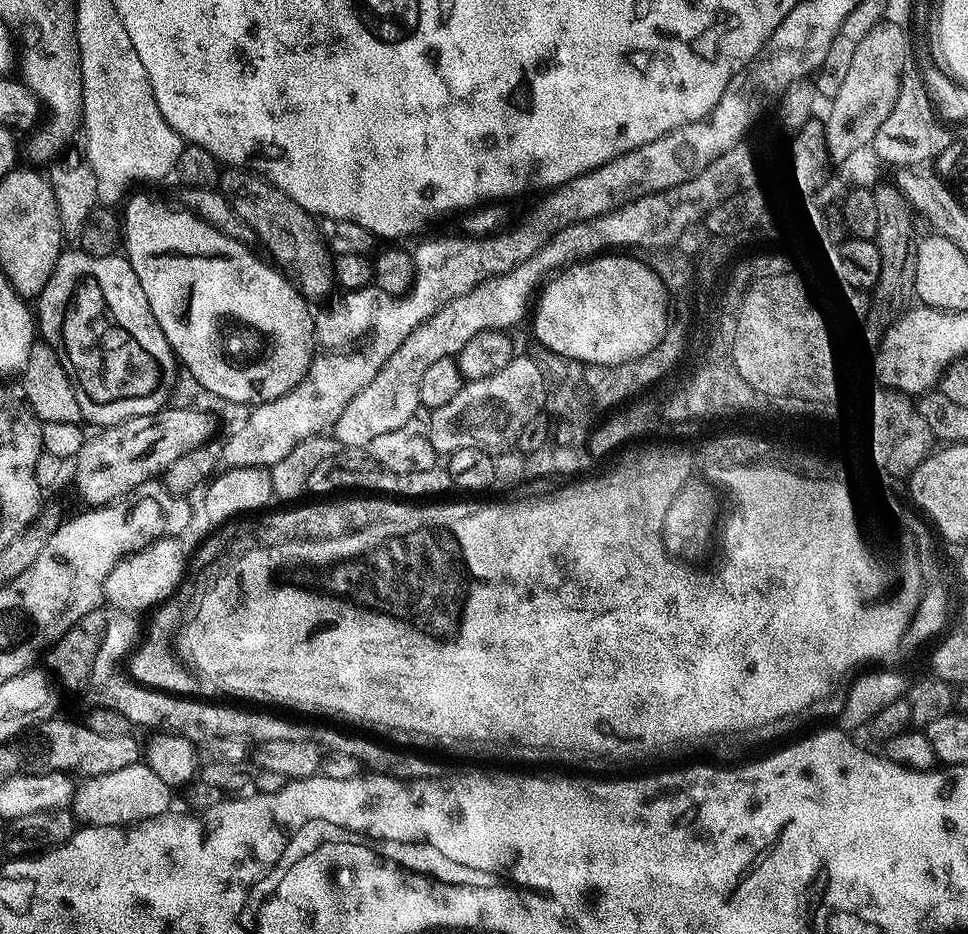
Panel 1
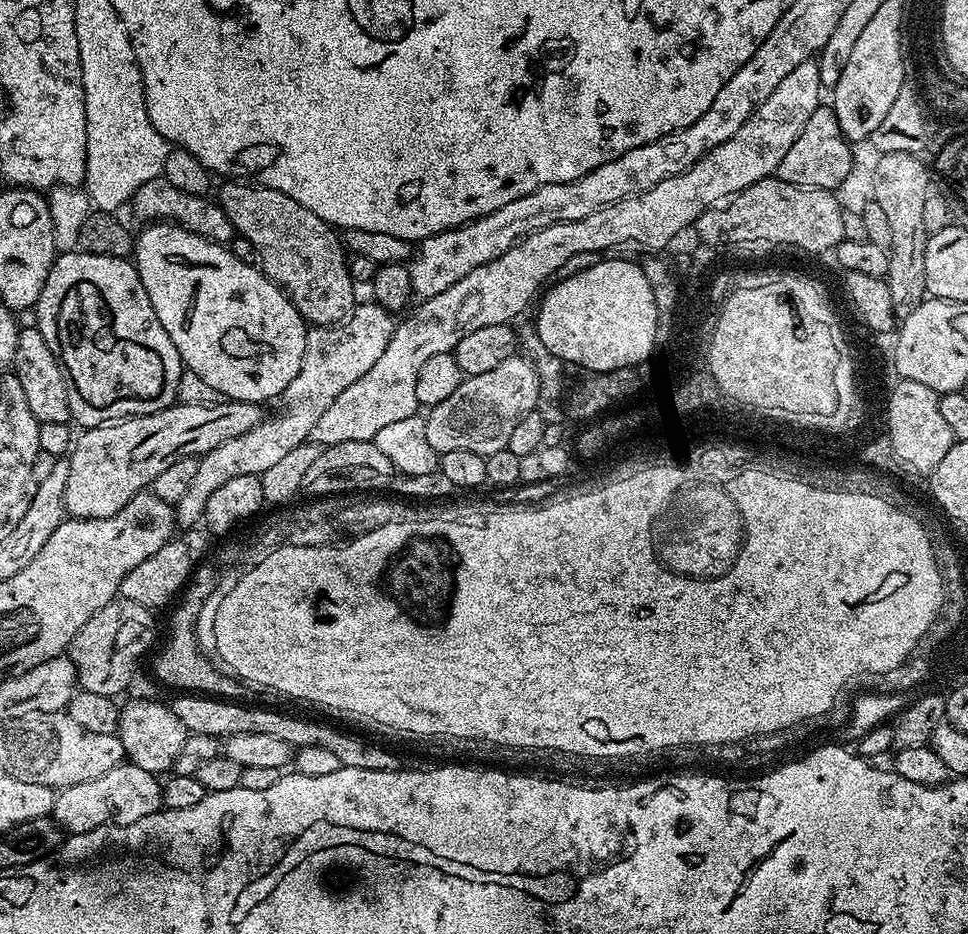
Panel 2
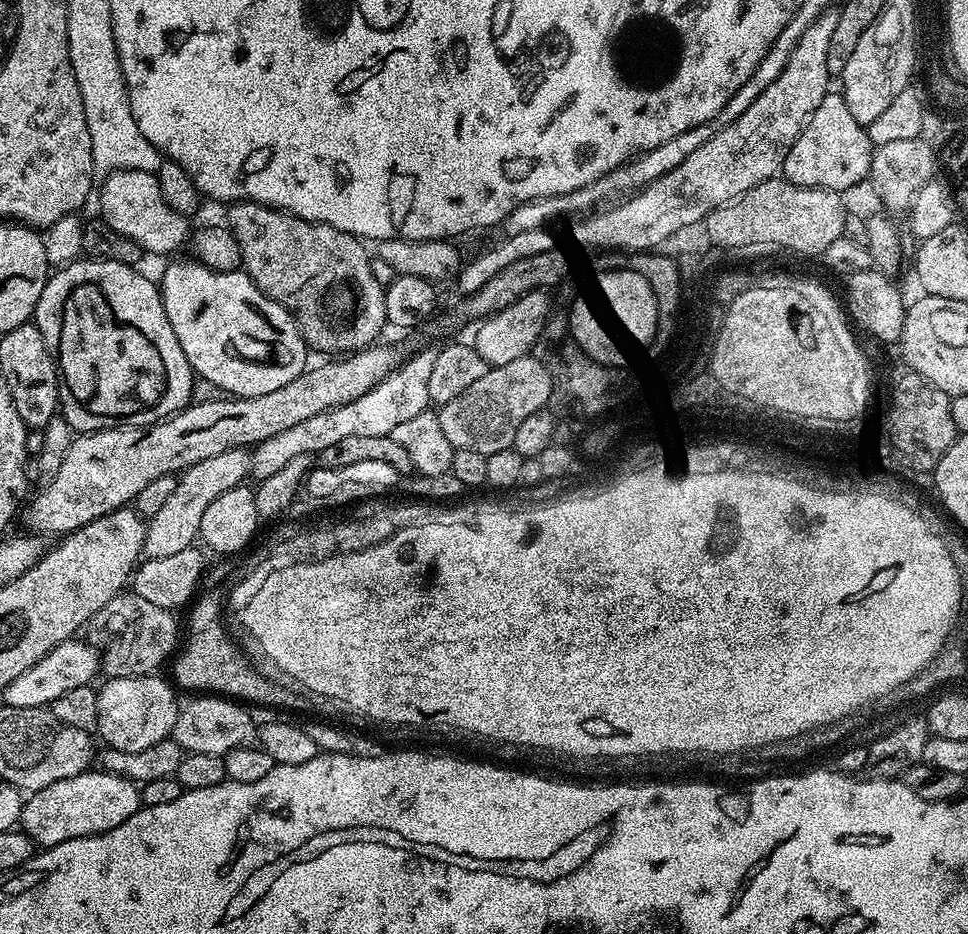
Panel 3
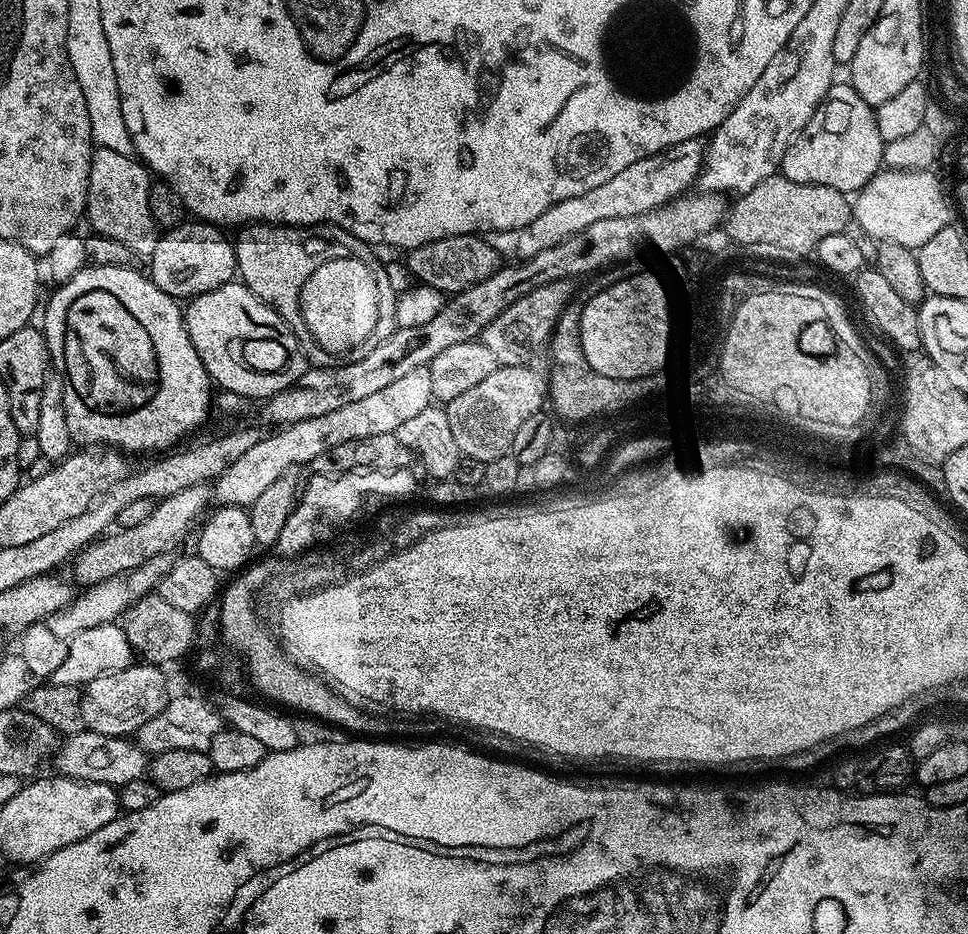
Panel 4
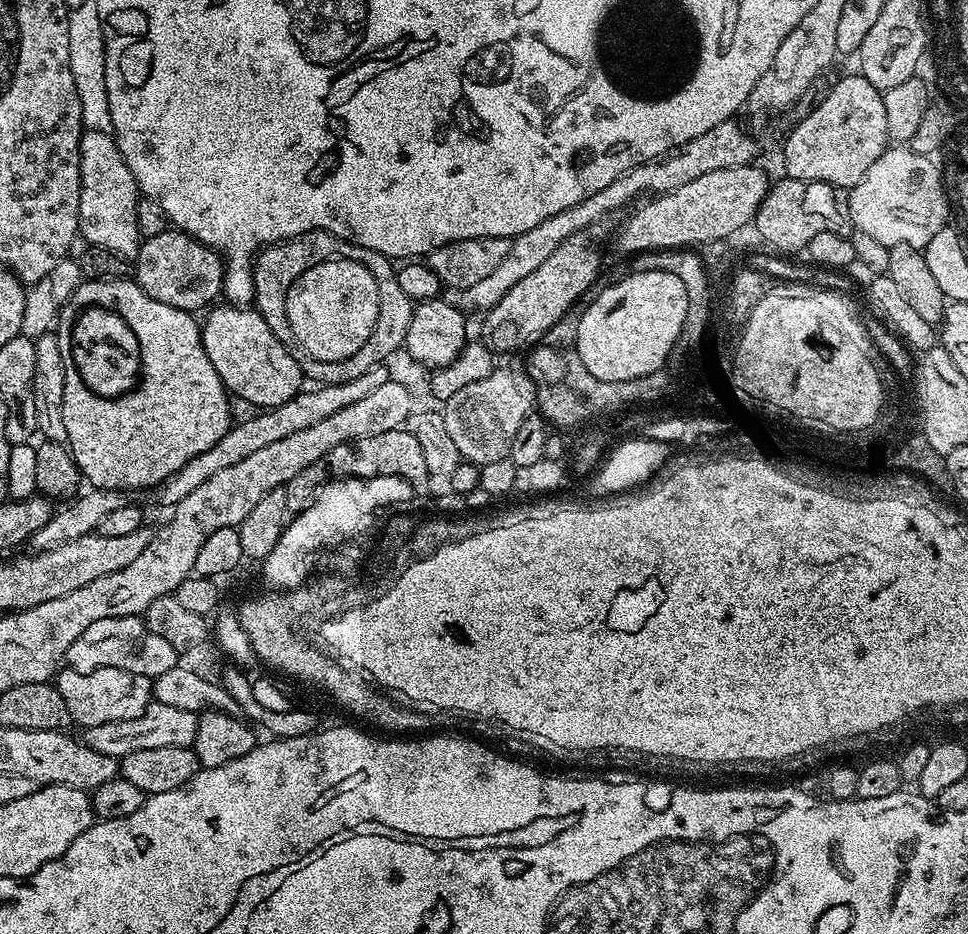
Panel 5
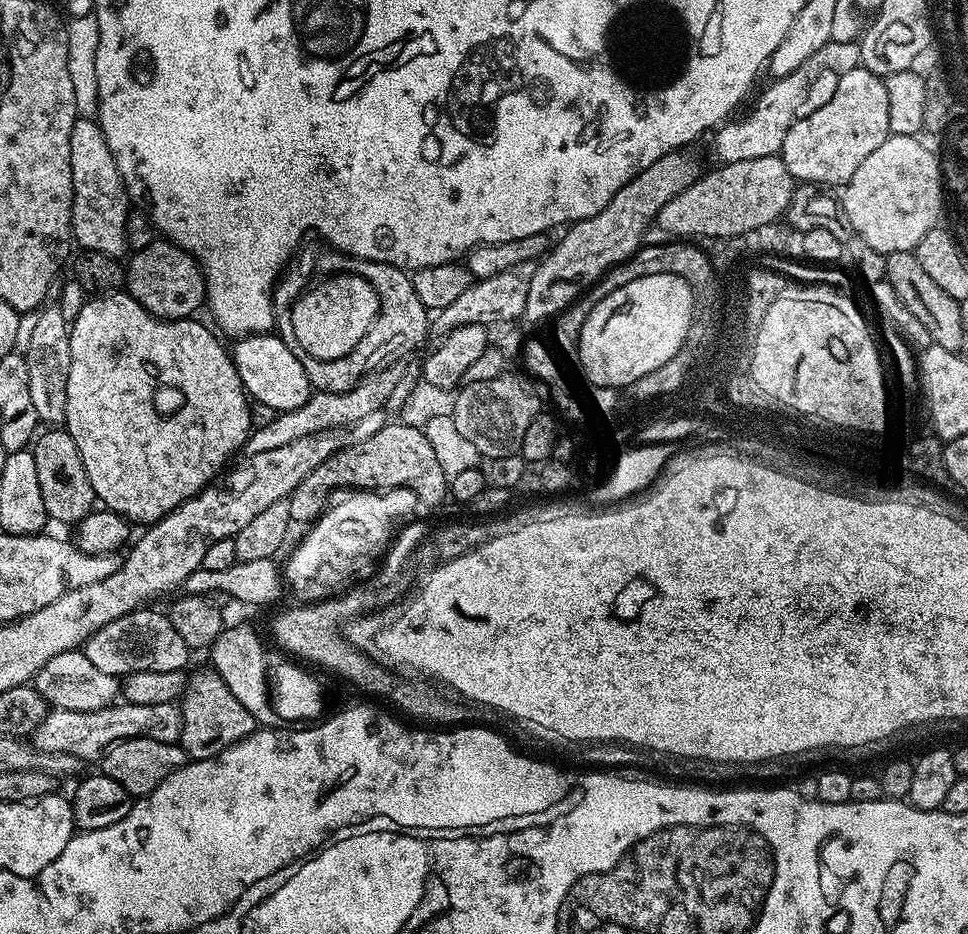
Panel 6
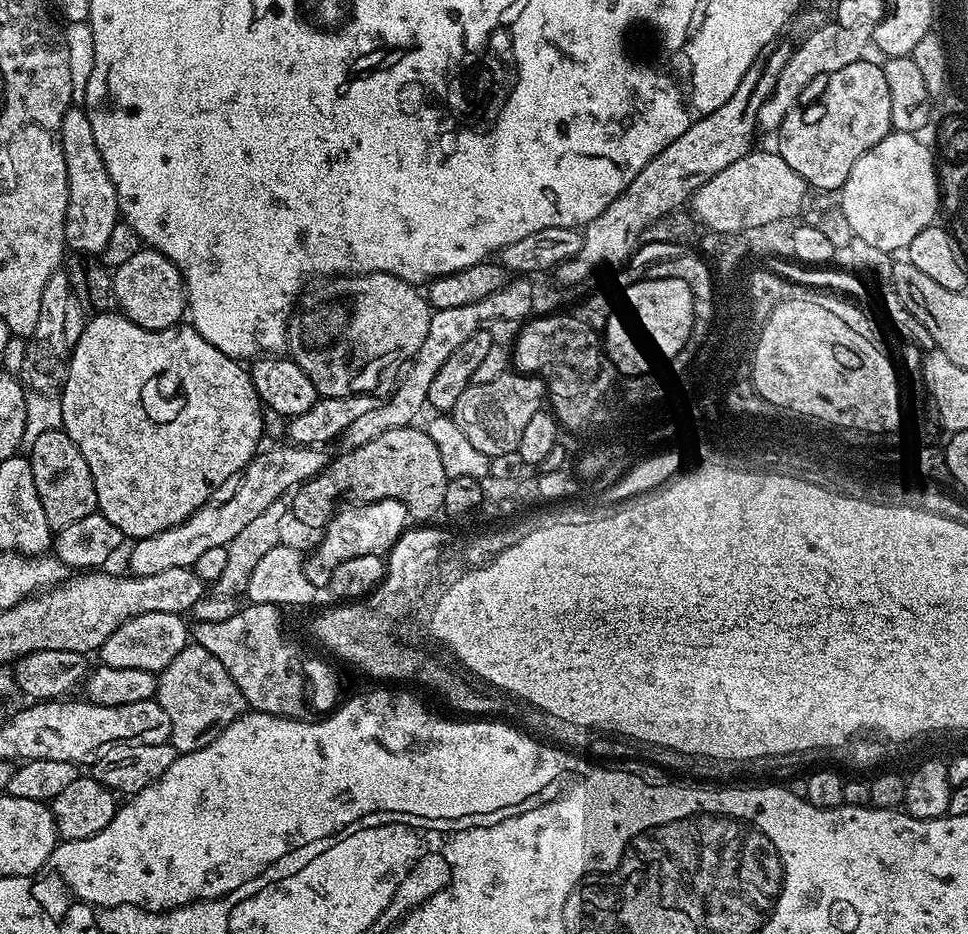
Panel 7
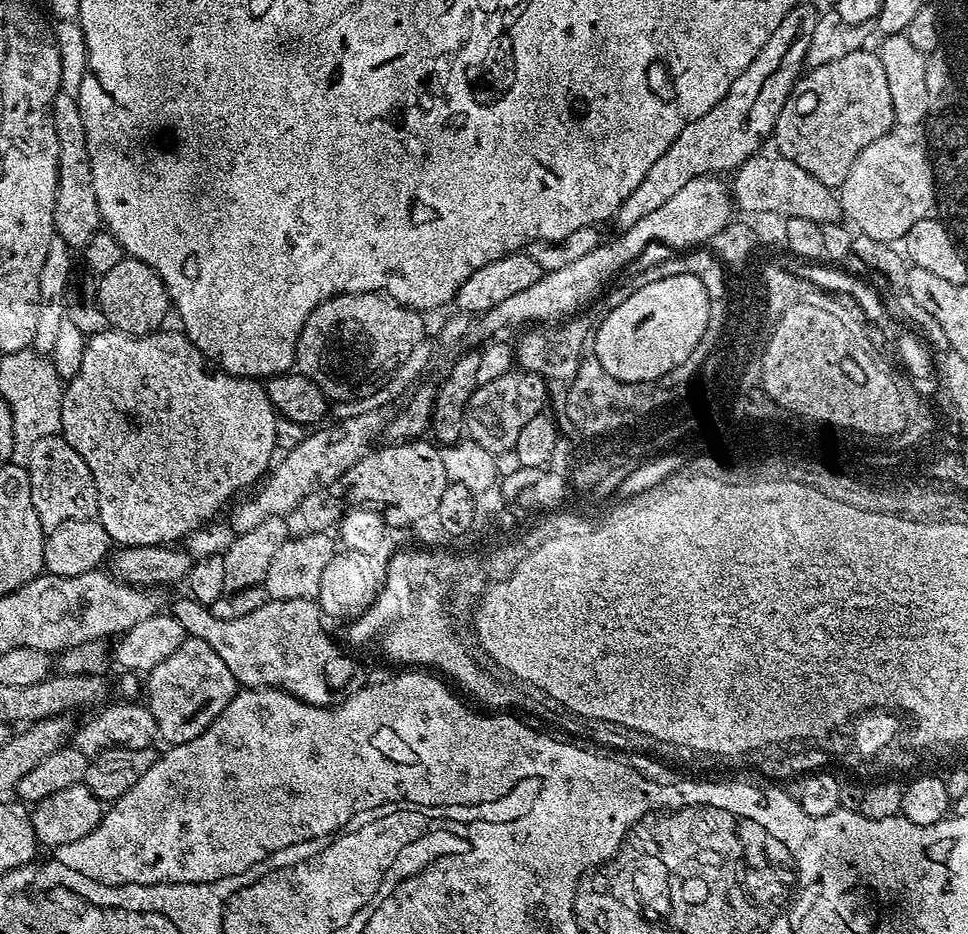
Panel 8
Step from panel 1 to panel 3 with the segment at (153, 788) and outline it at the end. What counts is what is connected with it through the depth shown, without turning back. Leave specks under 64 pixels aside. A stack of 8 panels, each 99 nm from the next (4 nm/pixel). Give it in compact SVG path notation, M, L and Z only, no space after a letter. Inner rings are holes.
M87 770L31 793L20 811L19 827L32 839L33 845L41 849L53 848L74 838L114 830L114 826L122 826L122 822L129 820L141 807L140 788L133 780L113 772Z

